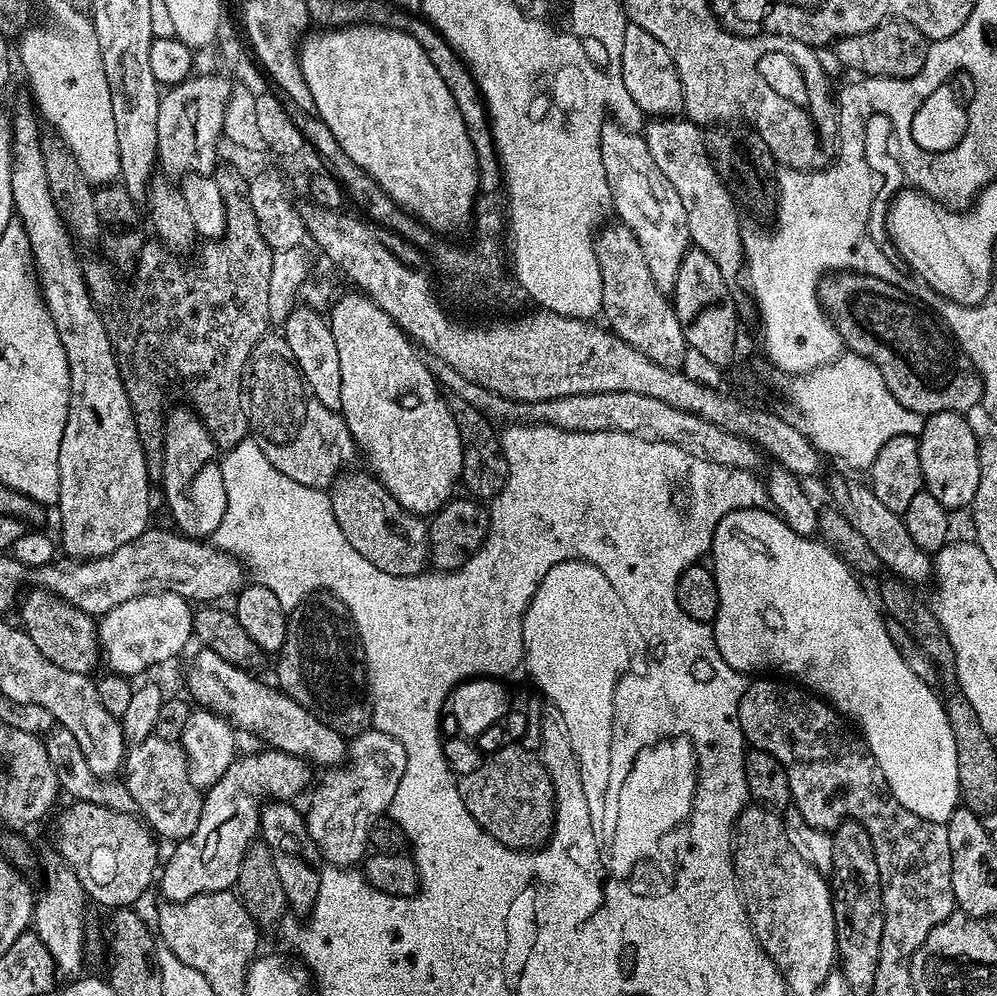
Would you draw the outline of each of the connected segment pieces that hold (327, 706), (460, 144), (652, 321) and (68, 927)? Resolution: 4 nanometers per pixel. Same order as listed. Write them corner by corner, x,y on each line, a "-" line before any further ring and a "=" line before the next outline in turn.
316,594
305,600
299,608
291,609
286,642
275,657
275,683
281,692
304,706
310,714
316,715
331,730
336,730
345,738
351,738
372,727
372,702
363,658
364,650
360,646
356,623
352,621
343,600
336,599
332,594
=
358,24
351,28
319,31
303,37
299,45
300,62
305,82
314,98
315,115
326,126
330,126
330,134
338,138
338,146
342,146
342,150
346,150
346,154
350,154
350,158
354,158
354,162
358,162
358,166
362,166
362,170
366,170
366,174
370,174
370,178
374,178
374,182
378,182
378,186
382,186
382,190
386,190
386,194
390,194
390,198
394,198
394,202
398,202
400,208
404,208
409,215
416,217
421,223
427,224
435,233
454,234
450,232
456,232
464,227
467,229
474,216
472,207
475,206
476,196
478,197
480,192
478,162
474,154
474,146
470,142
470,134
466,130
466,122
454,102
454,94
450,94
446,82
442,82
442,74
434,70
434,62
430,62
426,50
413,36
399,28
378,28
=
608,222
597,231
594,243
602,274
602,316
608,319
607,327
634,346
634,350
646,354
650,362
680,370
689,347
671,299
654,284
638,238
625,224
=
52,850
44,860
44,888
45,892
37,891
32,905
31,931
46,946
52,955
57,969
61,973
81,971
80,963
86,957
86,927
84,928
84,904
86,897
84,887
74,874
74,870
60,856

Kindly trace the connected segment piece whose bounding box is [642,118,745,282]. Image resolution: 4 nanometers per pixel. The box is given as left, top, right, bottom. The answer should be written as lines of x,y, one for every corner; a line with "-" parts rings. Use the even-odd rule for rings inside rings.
652,118
643,125
642,135
654,162
658,162
658,170
670,178
670,186
674,186
674,190
678,190
678,198
682,198
692,244
714,258
718,270
722,270
722,278
730,282
736,282
739,276
741,279
745,271
744,232
736,217
738,204
725,177
714,170
706,154
701,125
687,118

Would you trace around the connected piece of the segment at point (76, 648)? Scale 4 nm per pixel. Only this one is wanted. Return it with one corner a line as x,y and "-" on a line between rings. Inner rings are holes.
32,591
36,592
19,601
19,627
24,629
30,642
38,646
41,654
50,658
50,662
54,662
54,666
71,672
91,673
93,671
91,668
102,660
97,621
90,614
78,610
72,604
67,604
52,592

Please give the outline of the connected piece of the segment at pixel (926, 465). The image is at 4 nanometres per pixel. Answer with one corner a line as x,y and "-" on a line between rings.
935,412
927,417
918,437
924,488
949,510
967,509
978,490
978,435
959,412

